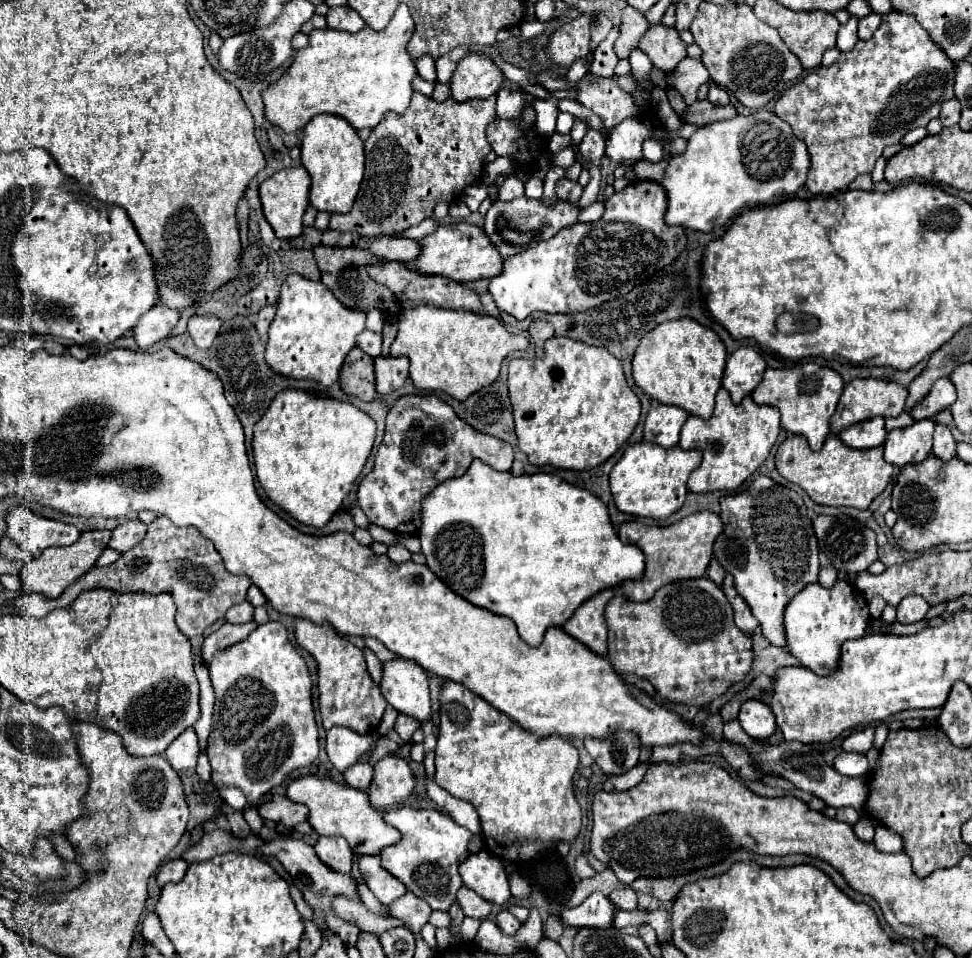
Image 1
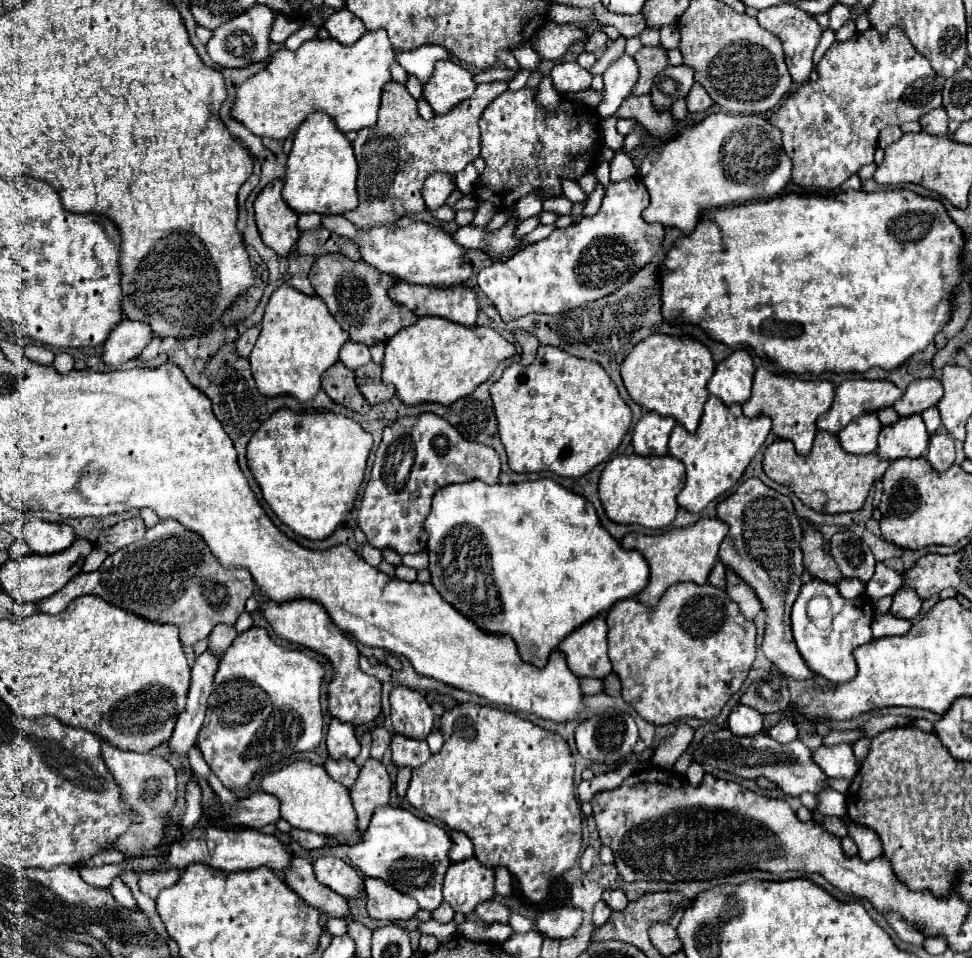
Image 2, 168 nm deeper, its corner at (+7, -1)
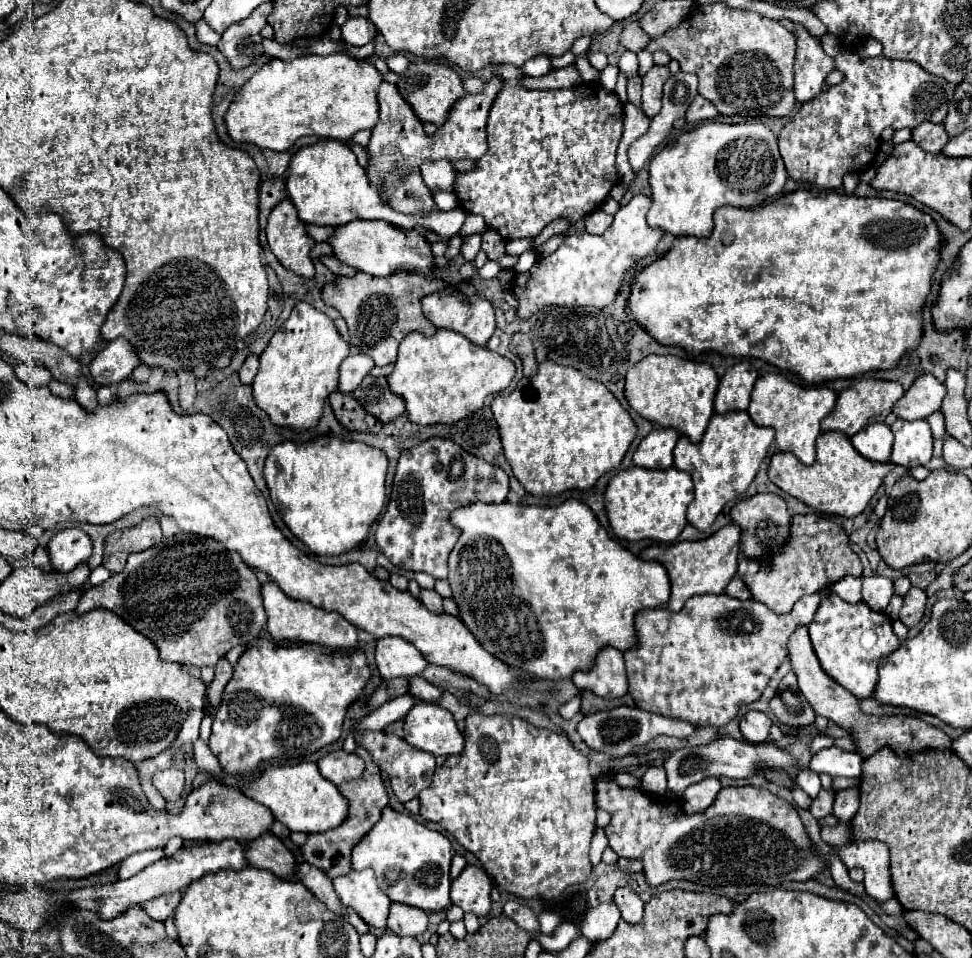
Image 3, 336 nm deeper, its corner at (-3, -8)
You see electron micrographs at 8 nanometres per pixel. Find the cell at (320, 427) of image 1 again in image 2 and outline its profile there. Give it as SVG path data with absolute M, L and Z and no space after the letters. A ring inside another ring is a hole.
M282 408L252 436L248 466L282 524L308 540L324 540L344 524L344 516L354 508L370 448L372 436L342 414L296 414Z

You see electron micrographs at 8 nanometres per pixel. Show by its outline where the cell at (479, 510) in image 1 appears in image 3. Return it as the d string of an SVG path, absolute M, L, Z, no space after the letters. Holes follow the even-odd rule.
M566 499L558 505L520 505L520 503L514 505L510 501L494 505L494 503L476 501L474 505L462 505L462 509L456 509L450 515L450 523L462 531L458 537L458 543L454 545L454 549L448 557L448 565L450 565L448 583L452 589L452 599L458 605L460 619L464 621L464 625L472 631L472 635L480 641L480 645L488 653L492 653L494 657L506 661L508 665L512 665L516 669L530 673L530 677L534 677L534 679L558 681L562 677L570 677L576 669L586 669L586 667L590 669L594 655L604 645L612 645L620 651L626 651L636 641L634 639L634 613L640 609L662 607L670 597L670 581L668 581L666 569L658 561L642 561L638 557L634 557L618 541L610 539L606 529L600 525L598 517L594 515L594 511L578 499Z

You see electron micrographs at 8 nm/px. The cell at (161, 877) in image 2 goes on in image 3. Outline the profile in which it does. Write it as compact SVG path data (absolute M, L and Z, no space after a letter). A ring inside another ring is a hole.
M174 891L174 893L162 895L162 897L154 897L154 901L146 901L144 911L150 913L150 917L156 919L156 921L166 921L168 917L174 915L180 897L182 897L180 891Z

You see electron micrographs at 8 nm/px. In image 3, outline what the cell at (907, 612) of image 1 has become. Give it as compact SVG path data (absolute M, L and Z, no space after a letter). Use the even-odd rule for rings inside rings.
M912 587L906 595L904 595L904 605L900 609L900 621L908 627L914 627L920 623L920 619L924 617L924 607L926 607L926 593L918 587Z

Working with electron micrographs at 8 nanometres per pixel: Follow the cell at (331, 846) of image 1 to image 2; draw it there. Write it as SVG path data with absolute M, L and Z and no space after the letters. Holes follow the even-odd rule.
M324 856L316 860L314 872L324 886L332 888L336 894L344 896L346 900L354 900L364 892L364 878L346 862L334 856Z

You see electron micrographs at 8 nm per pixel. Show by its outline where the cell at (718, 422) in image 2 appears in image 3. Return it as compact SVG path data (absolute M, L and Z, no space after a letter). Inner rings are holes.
M746 411L714 413L700 443L692 443L686 435L678 439L674 447L674 467L688 471L694 481L694 501L688 505L690 525L706 531L722 507L750 487L772 441L774 429L754 425Z

